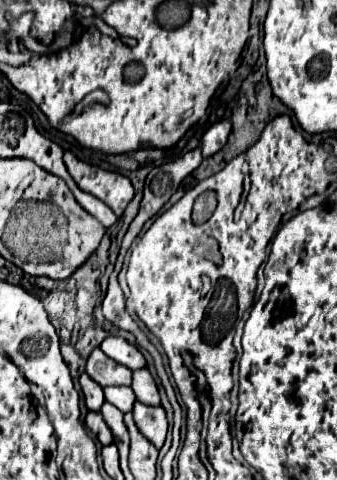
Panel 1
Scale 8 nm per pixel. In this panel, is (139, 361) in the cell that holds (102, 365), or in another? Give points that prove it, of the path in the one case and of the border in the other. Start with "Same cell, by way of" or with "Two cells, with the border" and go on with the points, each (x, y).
Two cells, with the border (99, 347), (109, 358), (116, 360), (119, 364), (123, 364), (123, 366), (127, 366), (127, 368), (133, 371)

